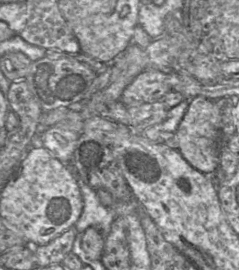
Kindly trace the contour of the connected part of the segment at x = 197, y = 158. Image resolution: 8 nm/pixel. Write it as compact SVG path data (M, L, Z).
M203 96L189 100L185 115L175 131L178 140L178 151L183 158L196 170L202 173L213 173L219 164L219 136L221 118L214 101Z

